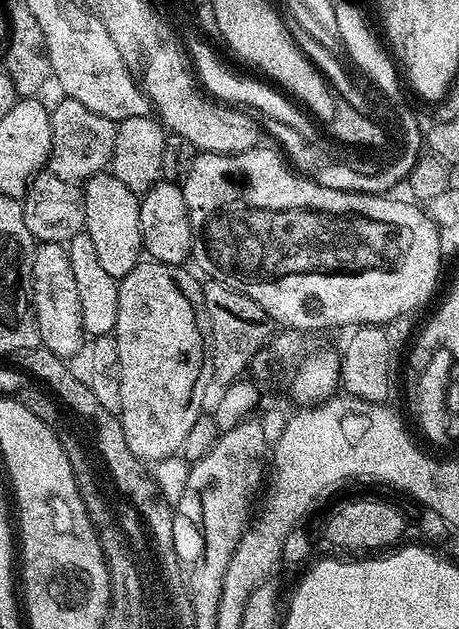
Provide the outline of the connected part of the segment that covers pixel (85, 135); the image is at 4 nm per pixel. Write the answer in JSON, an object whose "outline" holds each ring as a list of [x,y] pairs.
{"outline":[[[59,98],[59,103],[50,111],[52,125],[52,145],[48,170],[60,181],[75,185],[85,184],[94,175],[103,174],[109,168],[112,157],[112,145],[116,145],[116,123],[100,113],[92,113],[75,99]]]}

